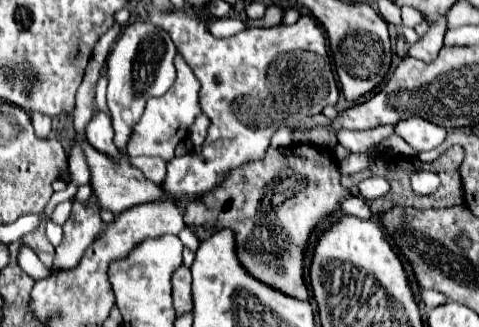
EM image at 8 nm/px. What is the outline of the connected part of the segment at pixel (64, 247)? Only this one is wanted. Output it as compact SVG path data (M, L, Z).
M90 199L90 205L84 207L78 201L72 207L70 219L64 223L64 239L56 247L56 257L52 269L58 267L74 267L78 259L82 259L82 251L86 251L88 243L94 243L94 235L104 227L100 219L100 209L96 199Z

